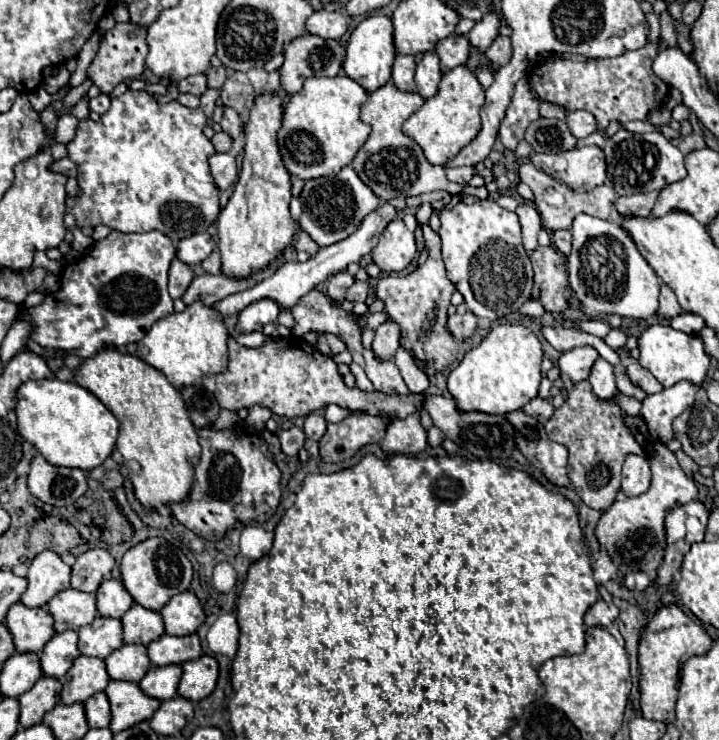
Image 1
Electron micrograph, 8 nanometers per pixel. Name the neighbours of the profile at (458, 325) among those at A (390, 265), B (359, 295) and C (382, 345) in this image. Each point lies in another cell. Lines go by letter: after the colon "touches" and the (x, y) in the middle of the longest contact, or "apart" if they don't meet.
A: apart
B: apart
C: apart

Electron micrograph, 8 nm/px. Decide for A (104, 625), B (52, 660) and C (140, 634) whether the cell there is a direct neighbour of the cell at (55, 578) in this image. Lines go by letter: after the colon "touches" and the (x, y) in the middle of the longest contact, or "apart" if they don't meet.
A: apart
B: apart
C: apart

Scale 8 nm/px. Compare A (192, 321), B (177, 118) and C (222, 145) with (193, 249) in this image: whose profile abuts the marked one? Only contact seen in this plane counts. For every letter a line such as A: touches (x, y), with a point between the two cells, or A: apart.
A: apart
B: touches (190, 235)
C: apart

